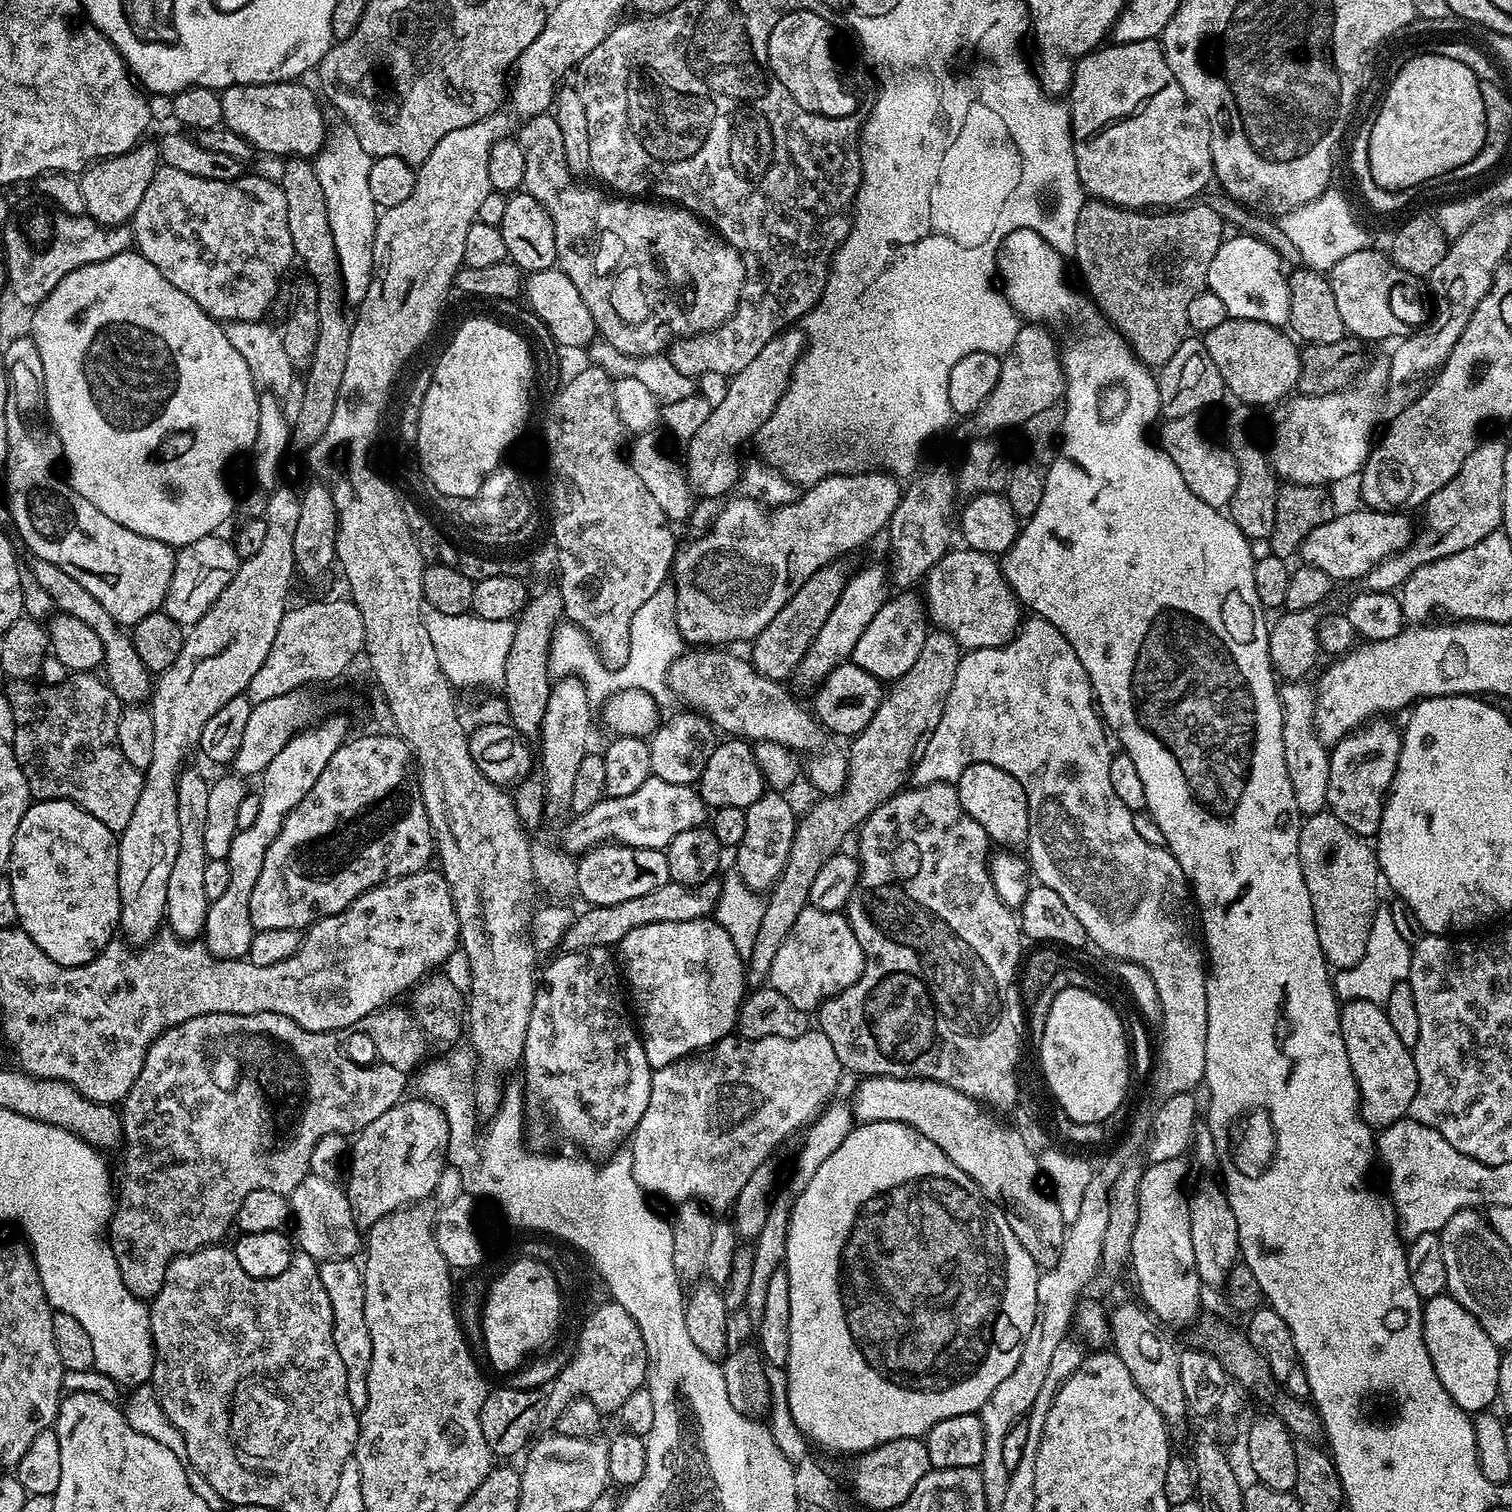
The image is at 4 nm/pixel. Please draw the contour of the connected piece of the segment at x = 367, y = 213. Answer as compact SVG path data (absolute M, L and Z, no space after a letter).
M347 126L331 129L323 149L314 157L314 167L322 194L326 198L326 214L330 218L330 234L334 234L334 250L342 270L344 299L349 305L359 306L370 290L374 266L374 238L378 207L370 194L370 170L374 157L362 150L362 142Z

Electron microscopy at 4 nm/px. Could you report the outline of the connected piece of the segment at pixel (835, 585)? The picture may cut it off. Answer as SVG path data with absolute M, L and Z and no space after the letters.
M831 562L818 569L812 577L806 578L805 584L782 606L782 610L778 610L778 614L774 614L774 618L770 618L770 622L756 635L756 639L751 641L750 663L758 674L762 674L767 680L784 682L787 681L787 676L791 677L795 673L814 638L818 638L818 630L822 630L826 618L830 618L830 610L834 610L844 589L846 572L838 565L840 564Z

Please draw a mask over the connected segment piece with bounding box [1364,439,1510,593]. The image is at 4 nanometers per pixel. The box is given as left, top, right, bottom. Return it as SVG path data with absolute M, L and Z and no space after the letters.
M1486 440L1473 448L1471 459L1474 462L1462 465L1458 474L1454 474L1454 478L1450 478L1450 482L1446 482L1446 486L1439 488L1423 505L1424 529L1421 532L1419 529L1402 551L1387 556L1377 568L1368 571L1364 577L1367 591L1395 593L1403 589L1418 566L1458 554L1458 550L1467 550L1503 525L1504 467L1510 448L1500 440Z

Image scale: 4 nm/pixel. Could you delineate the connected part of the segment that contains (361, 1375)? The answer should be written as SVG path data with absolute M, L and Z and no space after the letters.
M355 1259L321 1260L319 1266L322 1286L326 1286L326 1294L330 1298L334 1350L338 1350L342 1366L346 1366L346 1394L350 1394L350 1406L354 1406L359 1414L368 1401L368 1375L372 1361L370 1326L366 1322L364 1273Z

